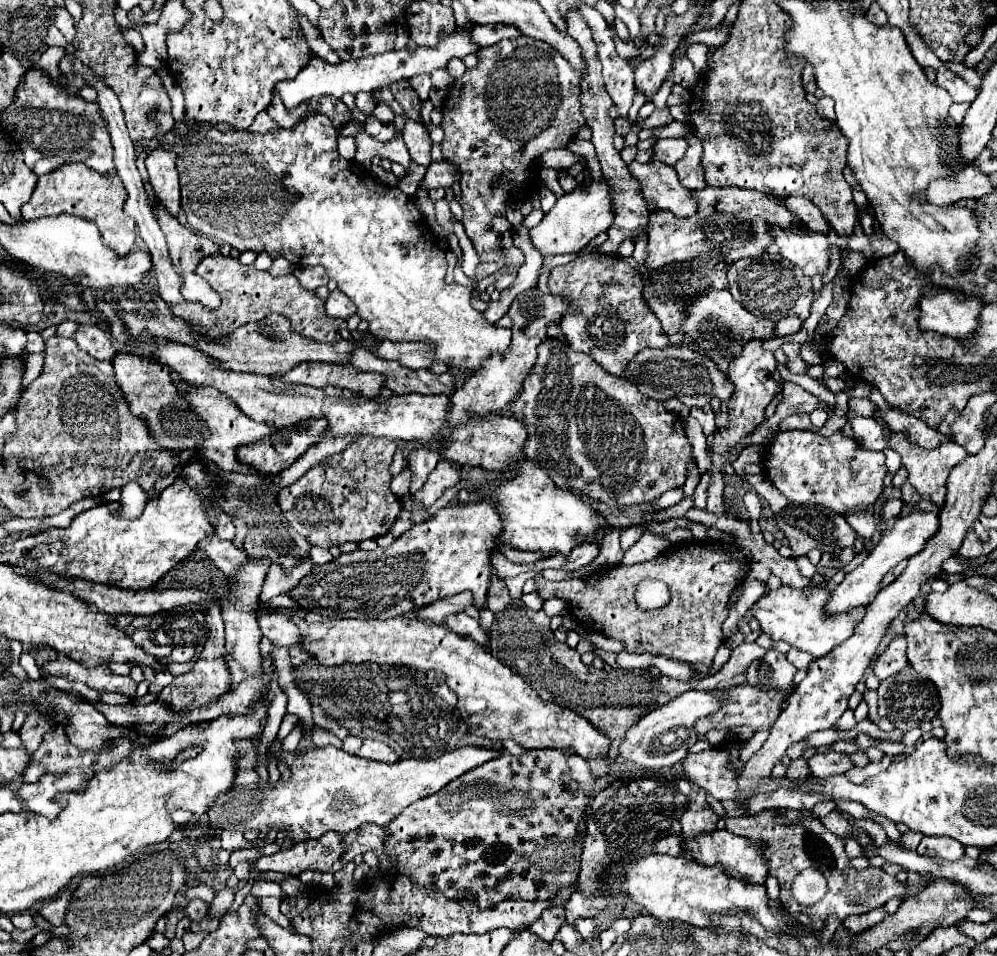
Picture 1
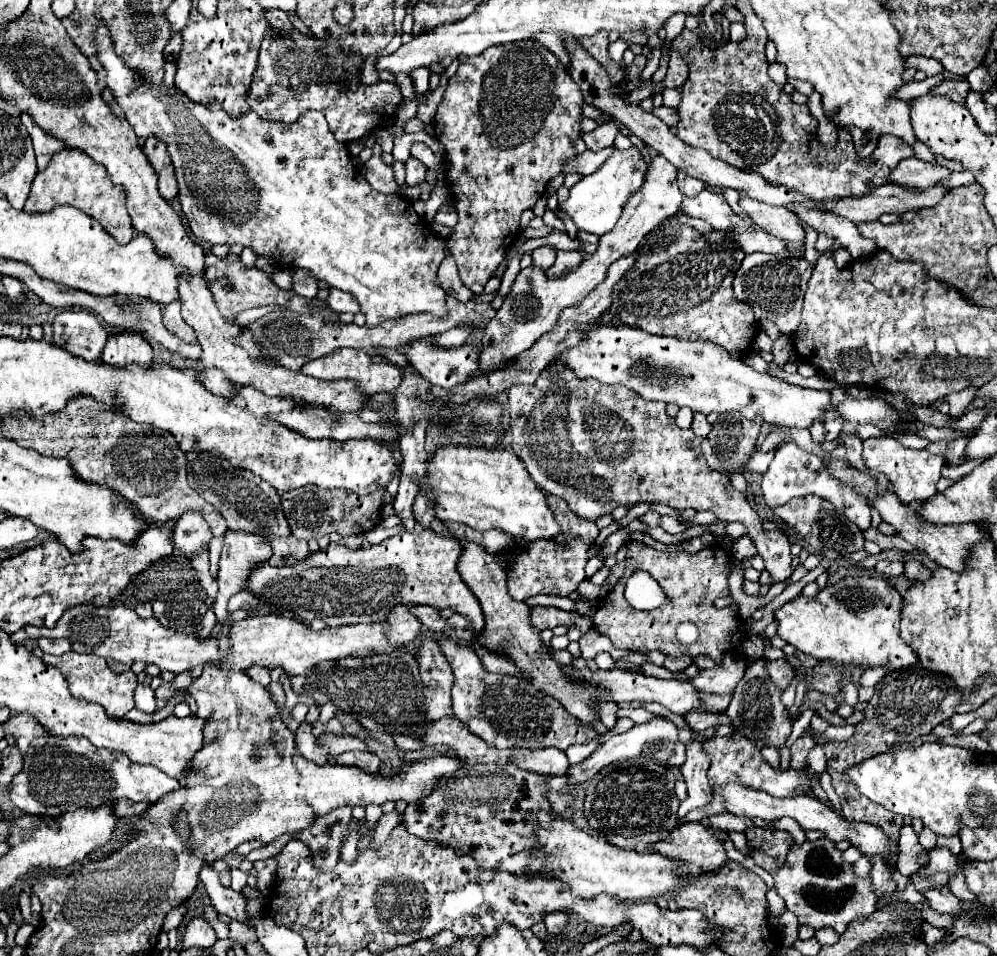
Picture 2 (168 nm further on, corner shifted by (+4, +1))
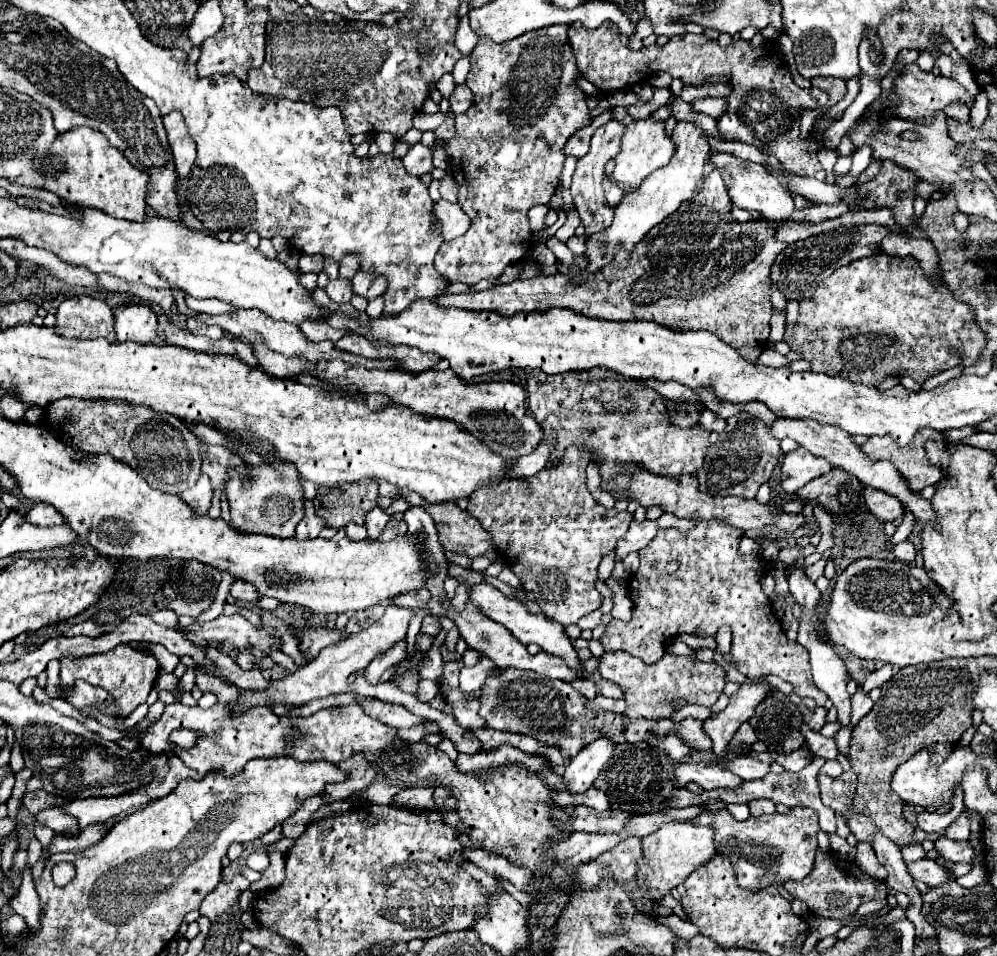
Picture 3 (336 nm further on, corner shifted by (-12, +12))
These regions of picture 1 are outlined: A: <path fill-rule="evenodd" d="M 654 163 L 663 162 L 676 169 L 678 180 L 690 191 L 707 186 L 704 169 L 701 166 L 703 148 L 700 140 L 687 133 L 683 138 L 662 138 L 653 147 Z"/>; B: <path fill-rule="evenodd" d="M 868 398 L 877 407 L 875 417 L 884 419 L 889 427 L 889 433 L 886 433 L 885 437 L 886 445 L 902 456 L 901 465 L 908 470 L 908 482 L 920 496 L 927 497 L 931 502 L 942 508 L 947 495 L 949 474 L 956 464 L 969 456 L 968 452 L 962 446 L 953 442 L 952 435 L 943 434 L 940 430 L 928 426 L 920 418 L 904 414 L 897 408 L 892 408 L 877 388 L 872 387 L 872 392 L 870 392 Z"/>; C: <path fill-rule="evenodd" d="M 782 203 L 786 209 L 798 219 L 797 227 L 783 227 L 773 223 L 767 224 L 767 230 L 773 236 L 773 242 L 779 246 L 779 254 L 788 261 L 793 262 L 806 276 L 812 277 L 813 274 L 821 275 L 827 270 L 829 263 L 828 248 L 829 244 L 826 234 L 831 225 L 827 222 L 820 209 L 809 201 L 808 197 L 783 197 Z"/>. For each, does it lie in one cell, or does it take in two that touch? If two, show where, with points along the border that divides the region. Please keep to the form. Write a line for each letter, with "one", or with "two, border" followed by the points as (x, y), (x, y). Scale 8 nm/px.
A: two, border (682, 138), (686, 142), (686, 148), (681, 158), (673, 166)
B: two, border (889, 431), (898, 432), (909, 442), (926, 449), (937, 448), (946, 441), (951, 440)
C: two, border (800, 224), (802, 223), (810, 230), (818, 231), (825, 235)

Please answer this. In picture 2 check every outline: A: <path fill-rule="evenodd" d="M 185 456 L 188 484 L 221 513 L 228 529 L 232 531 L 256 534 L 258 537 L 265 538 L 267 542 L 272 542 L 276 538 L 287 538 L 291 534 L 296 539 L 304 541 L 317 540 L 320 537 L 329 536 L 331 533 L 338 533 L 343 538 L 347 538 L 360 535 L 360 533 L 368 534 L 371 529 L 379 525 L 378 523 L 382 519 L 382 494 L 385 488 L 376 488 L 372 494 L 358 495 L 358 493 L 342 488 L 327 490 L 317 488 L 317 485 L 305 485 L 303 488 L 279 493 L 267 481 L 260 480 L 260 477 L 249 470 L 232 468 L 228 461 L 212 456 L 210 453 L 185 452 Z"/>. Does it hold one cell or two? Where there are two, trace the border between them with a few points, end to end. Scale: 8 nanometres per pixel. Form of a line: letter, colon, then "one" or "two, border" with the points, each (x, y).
A: two, border (280, 493), (280, 505), (291, 533)

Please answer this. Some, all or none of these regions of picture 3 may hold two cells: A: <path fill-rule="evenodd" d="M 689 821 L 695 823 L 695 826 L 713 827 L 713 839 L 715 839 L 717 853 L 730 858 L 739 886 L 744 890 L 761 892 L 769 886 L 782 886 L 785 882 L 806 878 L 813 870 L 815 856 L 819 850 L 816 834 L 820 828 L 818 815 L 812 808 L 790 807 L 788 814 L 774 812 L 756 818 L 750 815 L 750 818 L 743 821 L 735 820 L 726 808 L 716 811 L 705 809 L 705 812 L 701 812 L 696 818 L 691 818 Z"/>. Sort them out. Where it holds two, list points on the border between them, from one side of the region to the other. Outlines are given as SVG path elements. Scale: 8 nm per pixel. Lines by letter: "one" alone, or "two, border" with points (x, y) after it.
A: one

